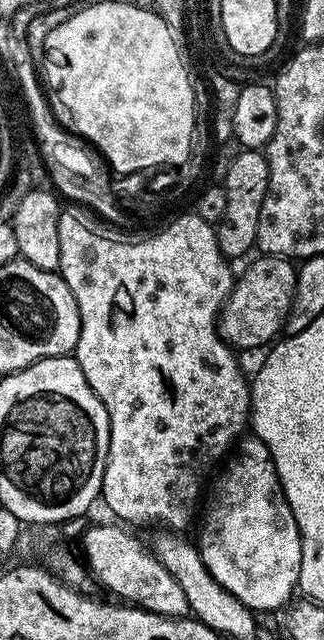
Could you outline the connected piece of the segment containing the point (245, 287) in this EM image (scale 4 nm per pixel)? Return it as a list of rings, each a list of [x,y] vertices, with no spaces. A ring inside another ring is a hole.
[[[256,256],[252,260],[241,274],[239,271],[238,277],[233,281],[232,291],[228,293],[228,299],[220,309],[218,319],[221,338],[237,351],[256,350],[264,345],[267,347],[277,337],[275,334],[279,335],[283,331],[290,304],[294,300],[297,267],[289,259]]]

